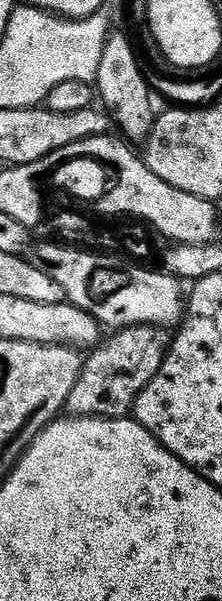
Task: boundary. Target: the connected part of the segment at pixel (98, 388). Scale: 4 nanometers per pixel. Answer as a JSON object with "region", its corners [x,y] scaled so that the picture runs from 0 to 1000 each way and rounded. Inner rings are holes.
{"region":[[[581,542],[455,569],[423,587],[374,599],[342,641],[306,659],[302,679],[320,679],[338,692],[572,692],[608,676],[617,657],[689,634],[739,604],[757,561],[734,554],[707,542]]]}

